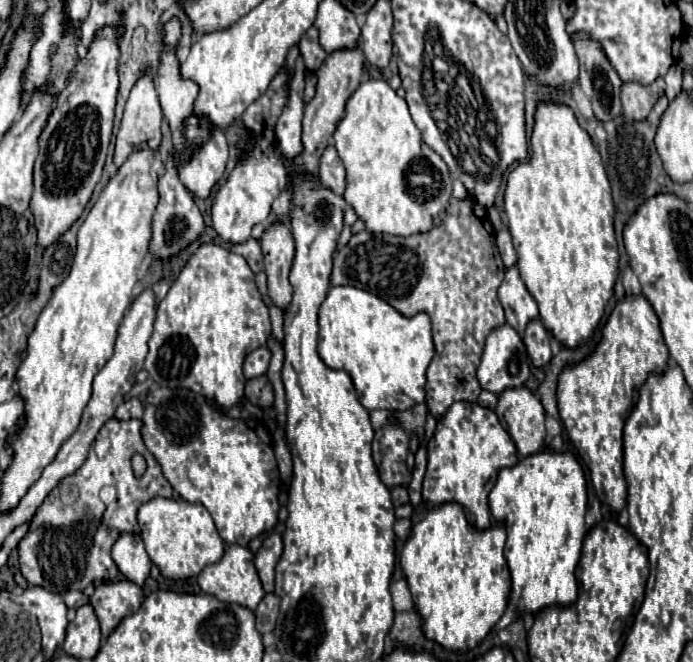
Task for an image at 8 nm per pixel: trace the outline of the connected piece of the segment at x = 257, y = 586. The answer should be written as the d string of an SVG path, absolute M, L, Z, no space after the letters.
M227 545L225 547L225 555L221 557L221 561L213 563L213 565L207 565L199 575L197 575L197 583L199 587L217 597L219 601L227 601L227 603L239 603L243 607L249 607L249 609L255 609L259 605L259 601L263 599L265 591L263 591L263 585L261 585L261 579L259 579L259 573L257 573L257 567L255 567L255 555L249 547L243 547L243 545Z

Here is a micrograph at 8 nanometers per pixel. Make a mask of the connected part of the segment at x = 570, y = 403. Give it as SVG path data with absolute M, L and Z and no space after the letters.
M625 295L625 299L617 301L607 323L601 329L601 341L595 351L579 363L565 365L559 381L557 381L557 403L563 427L569 433L569 439L577 447L585 465L591 471L591 481L597 497L611 507L611 511L619 511L625 507L627 499L627 481L623 477L623 425L631 413L631 405L637 399L639 385L645 383L647 375L653 371L663 371L669 361L669 351L663 341L659 319L651 307L651 303L643 295Z

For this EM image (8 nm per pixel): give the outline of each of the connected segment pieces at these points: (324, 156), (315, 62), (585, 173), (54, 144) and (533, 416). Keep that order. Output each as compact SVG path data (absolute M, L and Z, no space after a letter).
M329 145L319 157L319 177L325 187L341 195L345 191L345 167L337 155L337 149Z
M315 27L305 31L305 35L299 41L299 49L301 49L301 55L305 59L305 67L307 69L319 69L319 65L327 57L327 53L319 45L319 33L317 33Z
M541 101L537 105L537 111L535 111L535 123L533 123L533 133L531 133L529 143L531 143L529 161L519 163L507 177L505 217L507 217L509 231L511 231L511 237L513 237L513 245L515 245L515 251L517 251L517 267L521 271L521 279L525 281L529 293L533 293L533 299L539 305L539 315L541 315L543 325L551 331L551 335L555 339L559 339L561 343L565 343L569 347L575 347L575 345L579 345L579 343L583 343L591 337L593 329L599 325L599 321L603 317L607 301L613 297L613 285L615 285L615 279L617 279L619 253L617 253L617 241L615 241L615 231L613 231L613 213L615 213L615 209L613 209L613 199L611 199L611 187L609 187L609 179L605 175L605 167L601 163L601 155L595 149L589 133L579 125L579 121L577 121L571 107L559 105L559 103L553 103L553 101L549 101L549 103Z
M105 27L97 33L87 57L77 63L67 87L57 95L57 105L41 131L39 155L33 169L35 191L31 197L31 211L39 233L37 243L43 249L53 245L83 215L91 193L101 179L111 141L115 95L119 87L119 39L121 27Z
M505 389L499 393L499 401L505 403L505 423L517 445L521 457L541 451L545 443L545 409L541 401L527 389Z

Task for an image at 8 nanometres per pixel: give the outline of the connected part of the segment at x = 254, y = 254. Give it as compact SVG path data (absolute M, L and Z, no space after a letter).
M249 239L245 243L237 243L237 245L229 245L229 249L241 257L247 259L249 267L253 273L259 273L263 269L263 253L261 253L261 245L257 239Z

